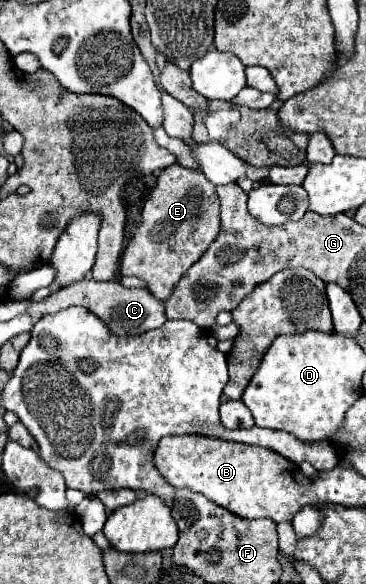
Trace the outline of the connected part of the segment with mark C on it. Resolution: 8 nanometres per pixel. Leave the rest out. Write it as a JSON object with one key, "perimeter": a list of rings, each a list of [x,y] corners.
{"perimeter":[[[83,279],[79,283],[67,285],[63,289],[59,289],[57,293],[49,295],[43,301],[33,301],[27,309],[29,315],[47,315],[47,313],[57,313],[69,305],[81,305],[87,307],[89,311],[93,311],[101,321],[107,323],[107,327],[115,333],[115,335],[137,335],[155,327],[161,327],[167,319],[163,313],[163,303],[159,299],[155,299],[147,289],[125,289],[119,285],[119,281],[95,281],[95,279]]]}

